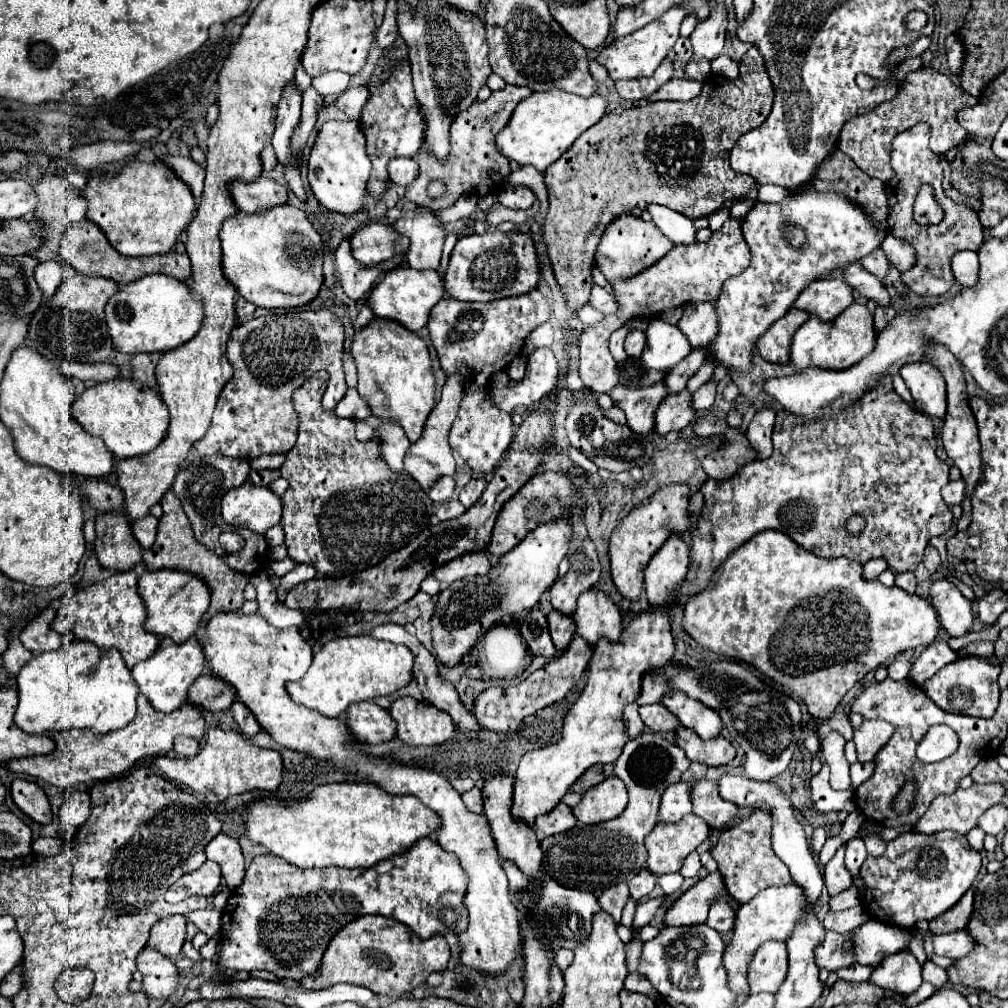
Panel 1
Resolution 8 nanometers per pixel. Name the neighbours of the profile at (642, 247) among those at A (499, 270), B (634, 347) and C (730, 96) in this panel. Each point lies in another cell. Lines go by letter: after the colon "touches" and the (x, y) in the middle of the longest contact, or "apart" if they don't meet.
A: apart
B: apart
C: touches (606, 228)

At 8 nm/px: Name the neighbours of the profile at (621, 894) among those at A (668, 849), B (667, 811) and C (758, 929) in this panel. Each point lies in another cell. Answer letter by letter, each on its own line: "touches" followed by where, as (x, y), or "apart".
A: apart
B: apart
C: apart

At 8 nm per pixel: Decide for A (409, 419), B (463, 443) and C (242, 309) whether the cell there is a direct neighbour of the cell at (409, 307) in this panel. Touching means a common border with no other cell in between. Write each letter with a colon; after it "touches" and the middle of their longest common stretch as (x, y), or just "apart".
A: touches (397, 321)
B: touches (432, 308)
C: apart

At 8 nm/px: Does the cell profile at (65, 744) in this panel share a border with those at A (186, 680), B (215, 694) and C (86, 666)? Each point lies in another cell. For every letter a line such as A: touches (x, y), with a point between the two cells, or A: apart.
A: touches (159, 710)
B: touches (198, 705)
C: touches (97, 732)

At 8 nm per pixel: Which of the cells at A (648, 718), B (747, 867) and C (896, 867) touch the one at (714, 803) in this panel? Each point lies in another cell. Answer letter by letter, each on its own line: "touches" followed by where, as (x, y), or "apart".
A: apart
B: touches (728, 823)
C: apart

